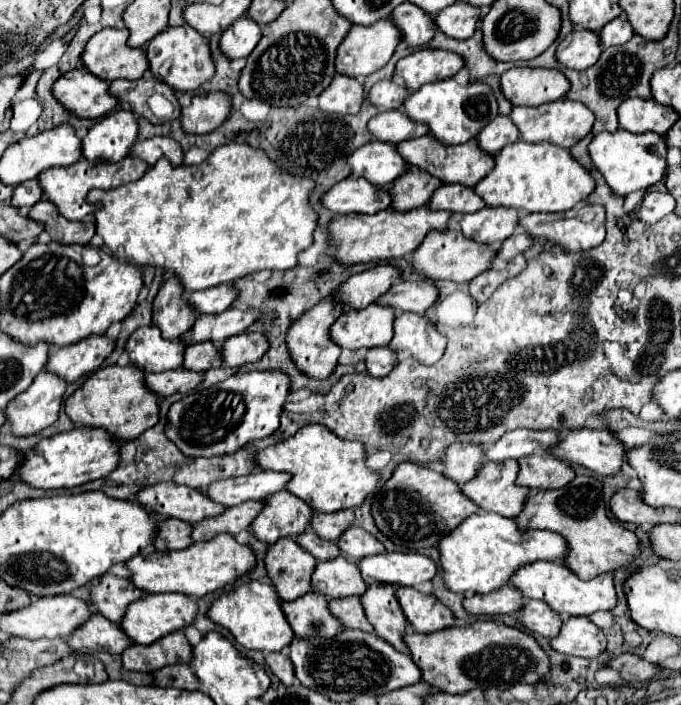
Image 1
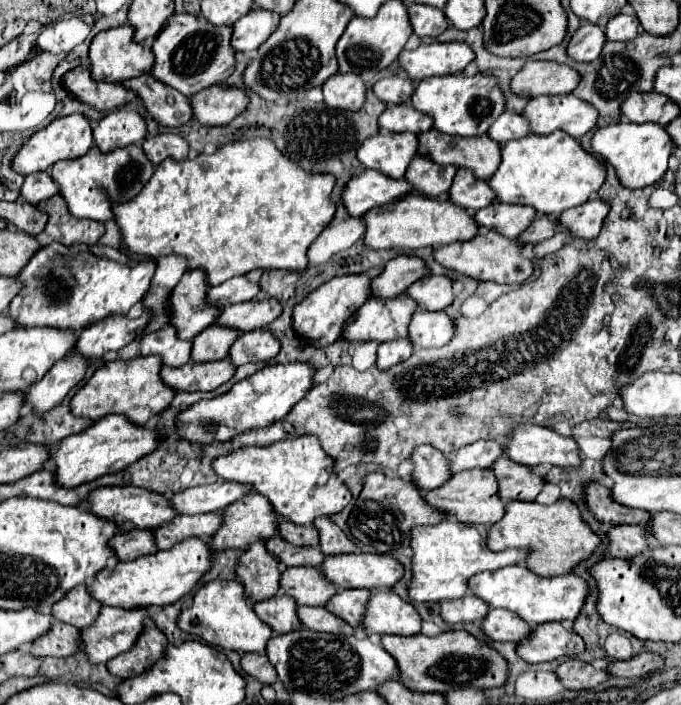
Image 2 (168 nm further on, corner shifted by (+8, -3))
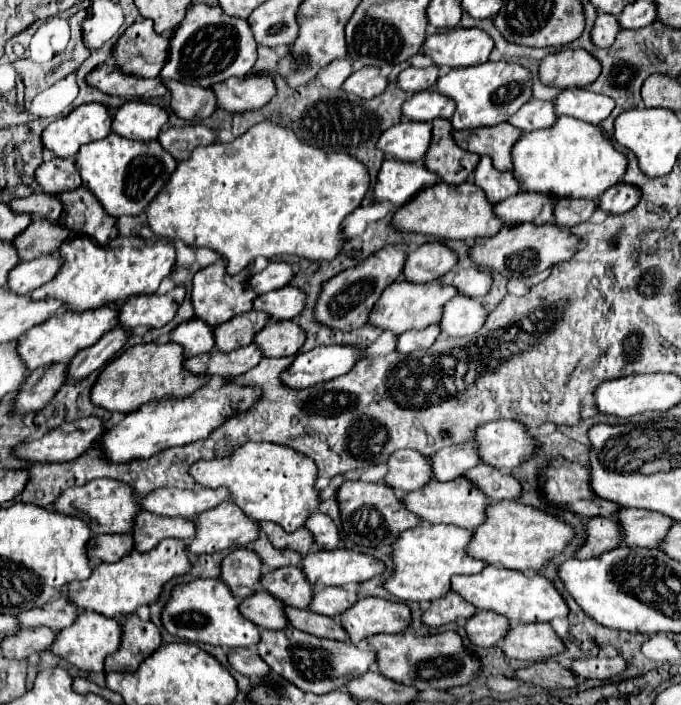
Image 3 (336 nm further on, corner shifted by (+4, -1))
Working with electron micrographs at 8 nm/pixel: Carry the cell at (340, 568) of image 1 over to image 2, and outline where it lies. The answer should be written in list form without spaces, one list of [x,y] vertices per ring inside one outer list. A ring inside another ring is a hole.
[[[287,568],[281,576],[281,592],[293,596],[299,606],[325,606],[329,598],[339,592],[333,582],[321,578],[319,568]]]

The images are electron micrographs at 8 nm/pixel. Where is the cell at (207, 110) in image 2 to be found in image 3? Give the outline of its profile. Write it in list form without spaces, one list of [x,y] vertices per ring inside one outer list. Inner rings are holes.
[[[245,76],[229,78],[213,86],[219,108],[227,112],[245,112],[263,108],[275,94],[275,82],[271,76]]]

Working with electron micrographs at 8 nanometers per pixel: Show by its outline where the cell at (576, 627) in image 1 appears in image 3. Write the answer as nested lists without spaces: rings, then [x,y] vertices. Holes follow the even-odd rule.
[[[515,624],[505,634],[501,650],[507,658],[541,662],[563,652],[565,644],[549,624]]]

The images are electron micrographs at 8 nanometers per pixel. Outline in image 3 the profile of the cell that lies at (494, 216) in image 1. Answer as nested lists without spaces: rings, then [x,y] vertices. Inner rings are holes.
[[[519,192],[495,204],[495,214],[509,226],[513,224],[545,224],[553,220],[557,198],[541,196],[541,192]]]

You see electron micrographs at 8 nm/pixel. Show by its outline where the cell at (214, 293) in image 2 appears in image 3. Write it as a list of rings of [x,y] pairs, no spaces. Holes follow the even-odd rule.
[[[275,260],[275,262],[269,262],[269,266],[263,272],[253,274],[247,280],[247,286],[253,288],[257,294],[265,294],[269,290],[279,290],[287,286],[291,278],[293,278],[293,266],[283,260]]]

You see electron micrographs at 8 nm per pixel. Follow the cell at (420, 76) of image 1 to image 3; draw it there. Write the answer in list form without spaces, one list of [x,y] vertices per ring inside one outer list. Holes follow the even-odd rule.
[[[453,28],[449,32],[437,32],[427,36],[423,52],[433,58],[433,64],[439,68],[459,68],[459,66],[475,66],[485,64],[493,50],[493,38],[479,28]]]

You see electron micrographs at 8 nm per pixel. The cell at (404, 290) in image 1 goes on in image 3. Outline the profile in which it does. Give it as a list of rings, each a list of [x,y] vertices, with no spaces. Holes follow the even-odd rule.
[[[473,266],[473,268],[453,268],[441,278],[441,282],[455,286],[459,294],[465,294],[469,298],[483,298],[491,288],[493,278],[489,270]]]

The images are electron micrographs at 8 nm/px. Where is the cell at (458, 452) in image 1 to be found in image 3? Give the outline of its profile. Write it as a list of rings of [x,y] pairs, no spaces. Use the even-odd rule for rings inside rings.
[[[397,450],[387,460],[387,474],[383,482],[395,490],[411,492],[417,488],[423,488],[431,478],[431,464],[429,458],[413,452],[413,450]]]

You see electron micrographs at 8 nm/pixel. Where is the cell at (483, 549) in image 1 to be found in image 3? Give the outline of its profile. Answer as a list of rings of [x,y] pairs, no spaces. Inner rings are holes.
[[[417,524],[405,530],[391,546],[393,572],[383,582],[383,588],[401,602],[431,602],[449,592],[449,578],[455,574],[477,574],[485,568],[481,560],[467,556],[465,546],[471,532],[449,524]]]

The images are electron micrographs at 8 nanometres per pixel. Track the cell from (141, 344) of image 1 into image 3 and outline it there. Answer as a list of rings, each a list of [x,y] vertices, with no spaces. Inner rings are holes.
[[[193,318],[179,324],[171,332],[171,340],[185,348],[185,356],[197,356],[215,348],[213,330],[215,330],[213,326],[207,326],[203,320]]]

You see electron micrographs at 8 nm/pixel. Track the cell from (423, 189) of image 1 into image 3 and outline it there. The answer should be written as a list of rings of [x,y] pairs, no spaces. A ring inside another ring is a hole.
[[[447,118],[433,120],[433,140],[425,154],[425,166],[433,170],[443,182],[461,184],[475,170],[479,156],[465,152],[453,144],[453,126]]]

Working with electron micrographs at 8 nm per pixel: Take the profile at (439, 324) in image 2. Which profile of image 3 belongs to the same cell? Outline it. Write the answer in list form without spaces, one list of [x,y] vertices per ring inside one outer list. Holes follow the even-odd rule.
[[[457,294],[445,304],[445,314],[439,322],[443,336],[469,336],[483,328],[487,310],[479,300]]]

